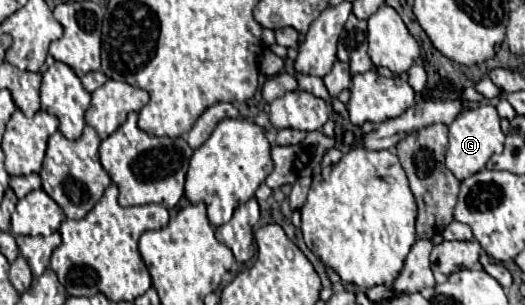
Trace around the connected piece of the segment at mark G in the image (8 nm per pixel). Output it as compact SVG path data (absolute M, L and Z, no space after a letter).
M480 104L478 108L466 110L460 116L454 118L454 122L448 126L450 134L450 146L446 152L446 168L458 178L464 180L476 172L480 172L492 154L500 154L504 150L504 132L500 130L500 118L494 106Z

